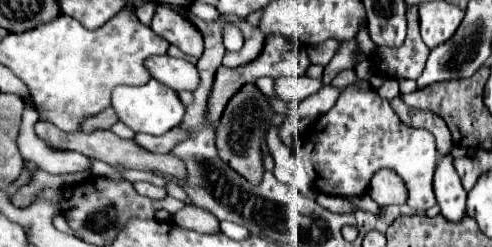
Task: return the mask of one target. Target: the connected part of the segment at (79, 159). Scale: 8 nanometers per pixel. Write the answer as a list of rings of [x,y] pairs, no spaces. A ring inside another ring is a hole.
[[[25,106],[21,118],[21,130],[17,136],[17,146],[25,162],[33,162],[37,168],[49,172],[49,174],[67,174],[67,172],[79,172],[89,168],[89,160],[83,154],[49,148],[45,140],[35,136],[33,124],[39,120],[33,106]]]

